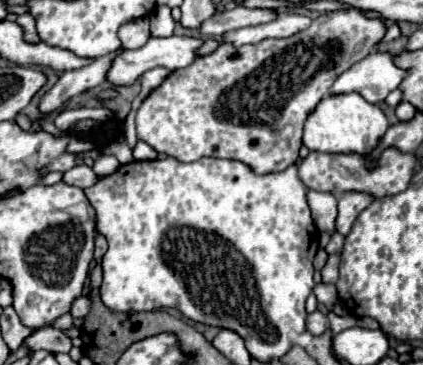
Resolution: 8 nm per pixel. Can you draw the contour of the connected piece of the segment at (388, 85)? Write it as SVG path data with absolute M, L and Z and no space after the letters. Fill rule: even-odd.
M371 53L331 85L329 95L343 95L343 93L359 93L369 103L383 101L393 89L399 87L401 79L407 73L393 65L393 57L389 53Z

